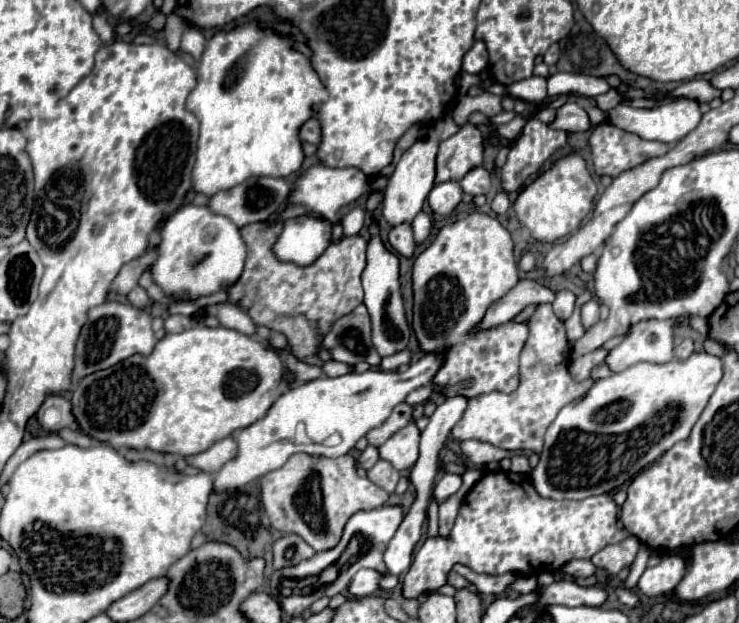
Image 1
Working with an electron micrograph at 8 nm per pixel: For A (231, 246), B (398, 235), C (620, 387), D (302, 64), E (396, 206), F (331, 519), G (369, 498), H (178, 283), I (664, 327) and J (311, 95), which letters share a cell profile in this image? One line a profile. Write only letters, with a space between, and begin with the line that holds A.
A H
B
C
D J
E
F G
I

